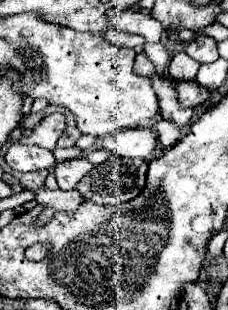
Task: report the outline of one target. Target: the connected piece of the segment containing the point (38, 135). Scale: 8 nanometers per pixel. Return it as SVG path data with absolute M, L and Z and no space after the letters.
M60 113L46 115L46 117L42 119L42 123L40 123L38 127L34 127L32 135L22 137L20 143L26 143L26 145L40 145L40 147L46 147L46 149L54 151L56 141L58 141L58 137L62 135L64 129L66 129L64 115L60 115Z

